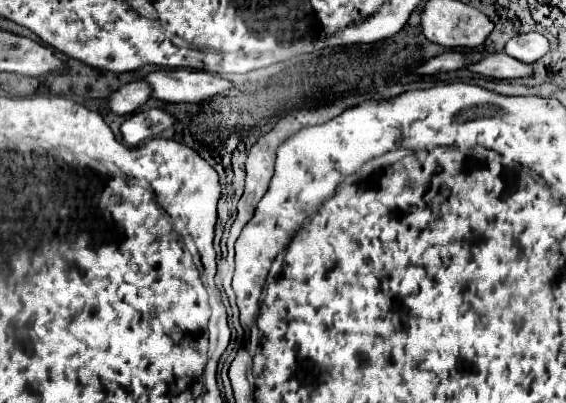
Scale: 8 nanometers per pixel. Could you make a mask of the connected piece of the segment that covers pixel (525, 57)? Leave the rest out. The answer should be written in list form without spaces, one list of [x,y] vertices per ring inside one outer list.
[[[525,33],[509,39],[503,51],[523,63],[535,63],[549,51],[549,41],[541,33]]]

